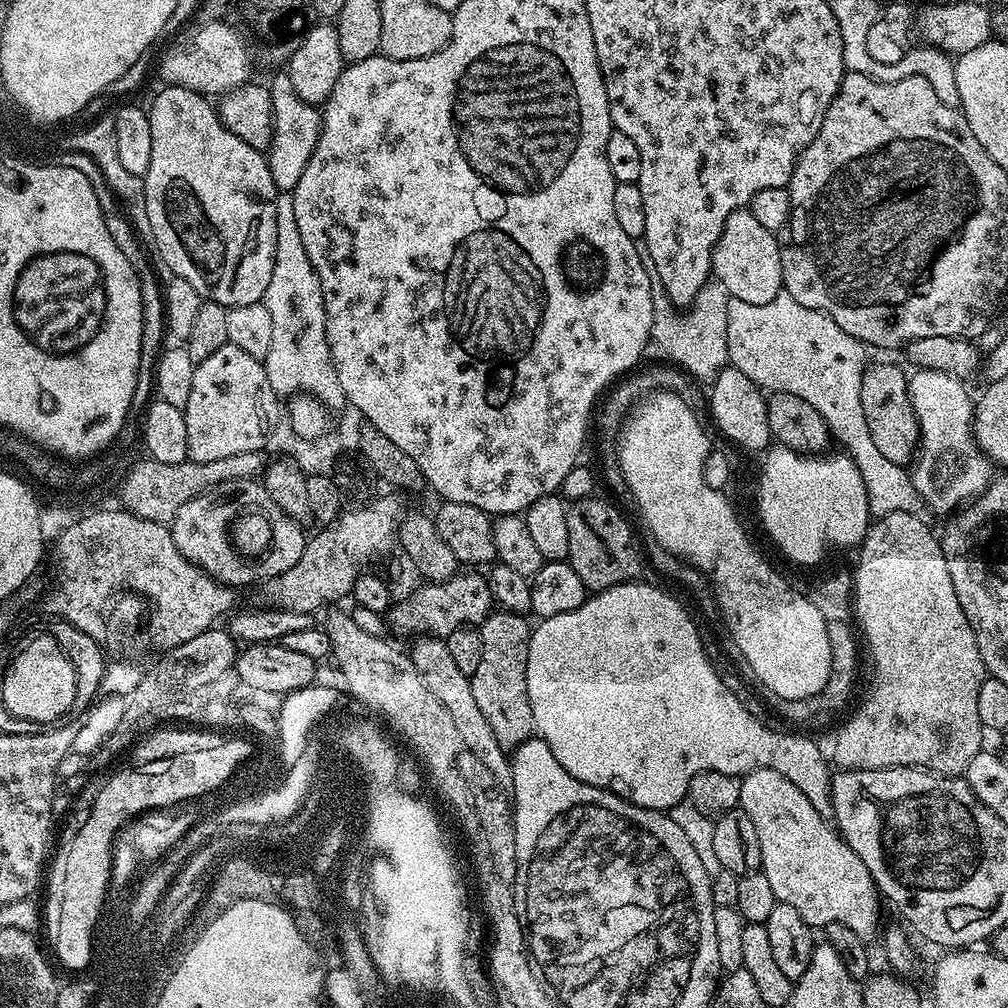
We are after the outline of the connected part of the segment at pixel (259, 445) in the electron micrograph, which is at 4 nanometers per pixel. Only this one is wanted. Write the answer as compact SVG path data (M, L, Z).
M226 343L222 350L210 354L210 358L206 358L195 367L190 398L183 408L186 420L187 459L194 462L218 462L218 458L226 458L229 454L246 454L267 449L268 439L276 428L276 419L279 416L281 419L282 404L276 391L270 386L270 378L263 363L250 358L246 350L238 350L238 346Z

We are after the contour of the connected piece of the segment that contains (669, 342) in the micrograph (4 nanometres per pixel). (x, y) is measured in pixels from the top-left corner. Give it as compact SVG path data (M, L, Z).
M642 238L636 240L638 258L650 278L651 300L654 302L654 318L651 322L651 336L655 344L666 354L665 359L684 369L691 379L701 382L715 380L728 361L727 337L727 307L730 297L728 291L721 284L709 282L698 292L689 307L690 318L683 318L677 305L665 292L661 279L654 267L654 260L650 257L649 247Z

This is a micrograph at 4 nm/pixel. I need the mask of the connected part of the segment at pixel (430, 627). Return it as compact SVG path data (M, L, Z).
M472 570L467 572L470 573L457 573L442 583L423 583L406 598L393 603L386 616L389 629L400 636L415 633L446 638L456 629L482 624L493 609L494 597L485 575L474 574Z

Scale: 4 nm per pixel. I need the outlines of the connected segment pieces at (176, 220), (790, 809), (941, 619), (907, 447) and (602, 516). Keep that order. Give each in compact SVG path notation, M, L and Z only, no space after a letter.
M161 87L161 92L152 100L152 105L147 105L148 121L150 122L150 166L144 175L146 186L146 214L150 214L150 230L154 230L152 244L160 251L164 264L169 268L172 276L182 278L198 290L198 294L205 301L220 304L230 309L234 306L250 306L261 303L270 286L270 274L274 274L274 254L276 253L276 198L277 190L274 180L270 178L268 157L261 149L254 146L246 146L238 134L226 130L226 126L220 121L217 105L202 92L174 88Z
M755 768L741 779L740 785L742 794L739 807L750 814L750 822L754 822L754 830L758 830L758 847L762 850L760 868L774 889L777 901L794 906L804 921L813 926L845 924L854 930L854 934L871 938L880 924L882 897L870 870L866 870L866 862L862 862L862 858L850 850L839 831L820 816L818 810L814 810L810 798L806 798L806 794L802 794L802 790L798 790L790 778L778 774L778 770Z
M895 512L895 513L894 513L894 514L886 514L886 515L885 515L885 516L882 516L882 517L879 517L879 518L876 518L876 519L873 519L873 520L872 520L872 521L871 521L871 523L869 523L869 525L868 525L868 533L866 533L866 534L865 534L865 535L864 535L864 543L863 543L863 544L861 544L861 545L859 545L859 548L858 548L858 553L859 553L859 552L860 552L860 561L858 561L858 562L857 562L857 564L856 564L856 576L855 576L855 572L854 572L854 616L855 616L855 619L857 619L857 618L858 618L858 619L860 619L860 628L861 628L861 629L860 629L860 628L859 628L859 631L860 631L860 632L861 632L861 633L862 633L862 636L863 636L863 632L862 632L862 631L864 631L864 636L865 636L865 638L866 638L866 639L868 639L868 648L869 648L869 650L870 650L870 651L872 651L872 660L873 660L873 662L874 662L874 663L876 663L876 672L877 672L877 676L876 676L876 681L874 681L874 682L873 682L873 684L872 684L872 693L870 693L870 694L869 694L869 696L868 696L868 697L866 697L866 698L865 698L865 700L864 700L864 705L862 705L862 706L861 706L861 708L860 708L860 709L858 709L858 710L857 710L857 712L856 712L856 713L854 713L854 714L853 714L853 716L852 716L852 717L850 717L850 718L849 718L849 720L848 720L848 721L846 721L846 722L845 722L845 724L844 724L844 725L842 725L842 726L841 726L841 728L840 728L840 729L838 729L838 730L837 730L837 732L836 732L836 741L834 741L834 742L833 742L833 744L832 744L832 752L831 752L831 748L830 748L830 756L831 756L831 759L832 759L832 760L833 760L833 761L835 761L835 763L836 763L836 760L837 760L837 762L838 762L838 763L840 763L840 765L839 765L839 767L840 767L840 768L841 768L841 769L844 769L844 770L847 770L847 769L850 769L850 768L923 768L923 769L925 769L925 770L927 770L927 771L930 771L930 772L934 772L934 773L937 773L937 774L939 774L939 775L942 775L942 776L955 776L955 777L959 777L959 776L960 776L960 775L961 775L961 774L964 774L964 773L967 773L967 770L968 770L968 767L969 767L969 766L970 766L970 758L974 758L974 757L975 757L975 756L976 756L976 755L978 755L978 753L980 753L980 752L981 752L981 750L982 750L982 745L983 745L983 744L980 744L980 743L982 743L982 742L983 742L983 740L984 740L984 736L986 736L986 730L985 730L985 729L984 729L984 728L983 728L983 726L982 726L982 725L980 725L980 719L979 719L979 718L978 718L978 690L982 690L982 682L983 682L983 681L984 681L984 679L986 679L986 673L985 673L985 671L984 671L984 663L983 663L983 662L982 662L982 654L981 654L981 653L980 653L980 651L979 651L979 650L978 650L978 642L977 642L977 641L976 641L976 635L975 635L975 634L974 634L974 630L973 630L973 629L972 629L972 627L971 627L971 626L970 626L970 622L969 622L969 621L968 621L968 619L967 619L967 618L966 618L966 614L962 614L962 605L960 605L960 603L958 603L958 594L954 594L954 582L953 582L953 581L952 581L952 579L951 579L951 578L950 578L950 569L948 569L948 568L947 568L947 567L946 567L946 558L945 558L945 557L944 557L944 555L943 555L943 554L942 554L942 550L941 550L941 549L940 549L940 541L939 541L939 539L938 539L938 536L937 536L937 533L935 533L935 534L934 534L934 533L932 533L932 532L931 532L931 530L930 530L930 529L928 529L928 528L927 528L927 526L926 526L926 525L924 525L924 524L923 524L923 522L922 522L922 521L920 521L920 519L921 519L921 517L920 517L920 516L919 516L919 515L917 515L917 513L915 513L915 512Z
M872 364L864 369L862 378L862 410L870 426L870 434L878 450L890 462L907 465L913 459L920 439L920 427L912 412L912 399L908 393L909 377L896 364Z
M585 498L575 501L568 508L566 531L570 537L568 564L574 566L578 578L595 594L619 584L631 584L640 580L640 571L646 564L642 544L636 541L628 520L608 500Z

